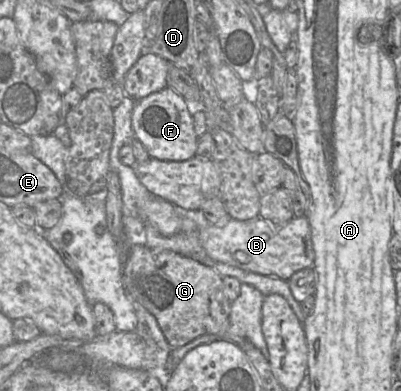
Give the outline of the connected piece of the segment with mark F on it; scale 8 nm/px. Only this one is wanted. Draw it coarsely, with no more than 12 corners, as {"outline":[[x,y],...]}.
{"outline":[[171,87],[137,100],[134,137],[151,158],[196,156],[193,109]]}

